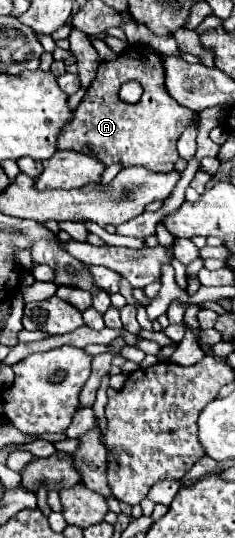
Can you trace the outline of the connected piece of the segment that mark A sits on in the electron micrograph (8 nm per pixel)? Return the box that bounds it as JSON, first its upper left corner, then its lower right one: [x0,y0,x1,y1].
[57,46,193,172]

